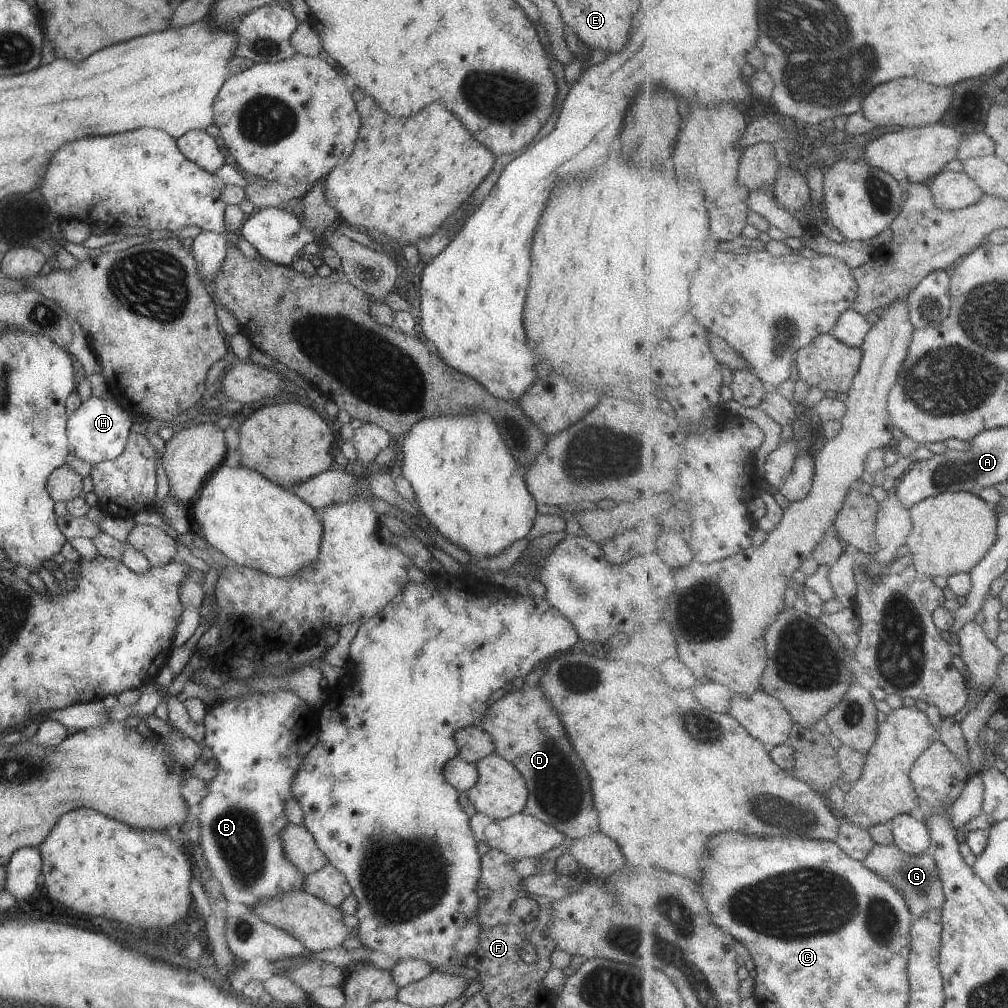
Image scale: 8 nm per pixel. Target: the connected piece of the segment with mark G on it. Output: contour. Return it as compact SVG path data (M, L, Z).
M895 843L892 845L876 844L863 864L895 885L904 894L915 922L923 919L927 911L943 908L946 896L944 884L940 877L940 869L935 857L928 852L910 855L903 852Z

